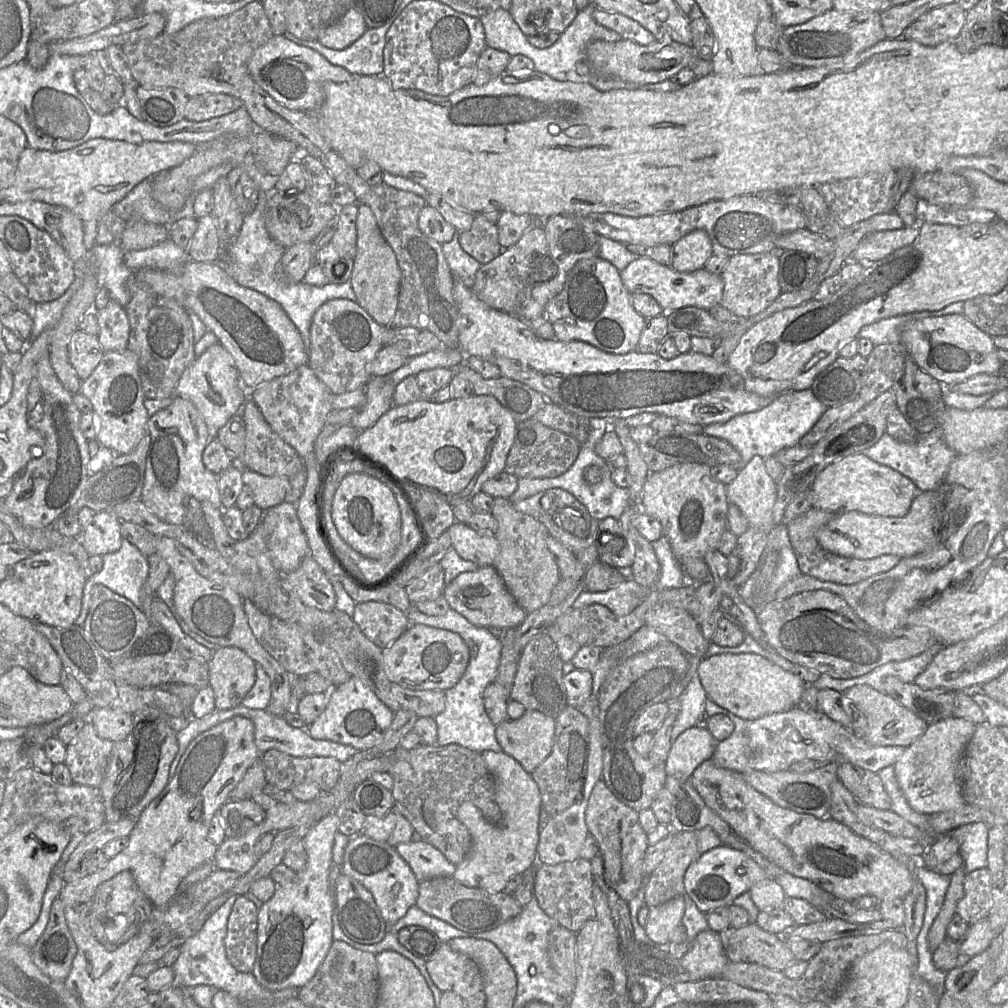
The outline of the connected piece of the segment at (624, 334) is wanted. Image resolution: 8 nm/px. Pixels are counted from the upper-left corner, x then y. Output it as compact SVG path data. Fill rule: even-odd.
M600 256L579 261L569 272L562 290L545 307L545 319L555 331L559 341L583 341L612 354L624 355L636 350L642 334L645 318L637 313L631 302L632 294L625 288L620 271Z

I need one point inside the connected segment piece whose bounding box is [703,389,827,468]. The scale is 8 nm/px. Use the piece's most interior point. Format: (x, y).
(791, 415)

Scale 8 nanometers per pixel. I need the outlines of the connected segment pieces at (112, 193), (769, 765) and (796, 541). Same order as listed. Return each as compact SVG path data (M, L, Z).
M94 138L64 151L27 147L19 157L14 182L2 191L2 202L35 200L71 210L82 220L84 246L90 250L97 244L101 219L114 204L144 179L180 166L196 150L195 144L182 141L132 144L105 138Z
M707 698L706 717L714 714L730 717L735 728L731 735L716 745L712 761L717 767L741 774L759 770L776 772L790 769L801 760L832 762L842 759L866 772L878 773L887 766L894 766L902 756L902 746L875 746L857 737L850 729L840 725L820 710L802 710L794 707L786 712L773 713L755 720L746 720L718 706Z
M811 508L787 524L790 542L802 574L824 581L853 585L874 575L894 568L902 558L896 555L883 555L872 559L847 558L824 549L817 540L817 531L828 523L836 513Z

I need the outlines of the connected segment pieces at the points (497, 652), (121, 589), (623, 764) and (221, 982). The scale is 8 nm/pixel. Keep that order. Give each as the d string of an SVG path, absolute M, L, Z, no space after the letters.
M411 604L406 615L410 625L423 624L458 634L469 649L470 658L467 668L459 682L445 691L445 709L435 717L437 724L436 745L457 744L479 753L486 750L503 752L496 739L497 726L488 717L483 701L485 688L494 683L498 674L502 649L499 638L494 636L486 627L473 625L453 609L449 609L441 616L428 616Z
M123 538L120 549L115 553L108 553L103 555L102 560L102 570L99 573L93 574L88 577L85 582L81 611L75 621L75 625L83 626L91 605L92 589L97 584L106 586L114 593L125 597L126 599L131 601L137 608L141 609L142 607L142 589L145 586L149 572L147 557L145 557L137 547Z
M670 641L660 643L614 666L598 693L603 751L601 779L618 800L637 812L651 808L654 798L665 786L667 774L664 763L653 764L648 756L635 750L633 729L647 708L659 702L676 700L684 692L701 661L694 656L688 657L688 654Z
M231 895L228 900L206 920L199 932L187 939L180 946L180 955L172 965L174 971L173 985L189 989L199 985L213 986L220 991L228 992L240 1002L249 1006L275 1005L292 998L297 998L300 988L292 987L278 991L270 991L262 987L252 973L240 972L229 962L225 952L224 939L227 933L228 918L237 896L239 895Z

